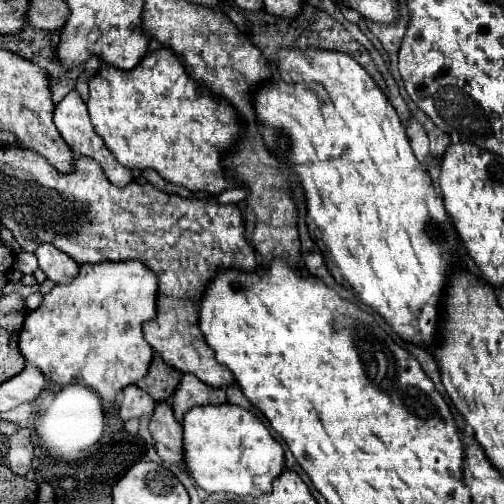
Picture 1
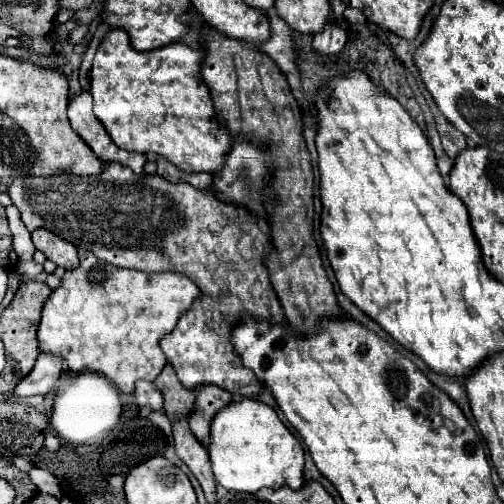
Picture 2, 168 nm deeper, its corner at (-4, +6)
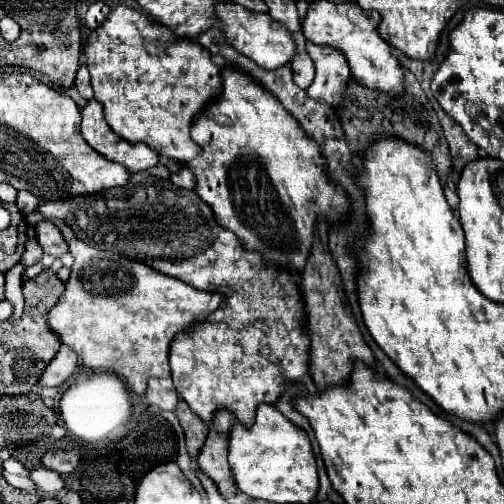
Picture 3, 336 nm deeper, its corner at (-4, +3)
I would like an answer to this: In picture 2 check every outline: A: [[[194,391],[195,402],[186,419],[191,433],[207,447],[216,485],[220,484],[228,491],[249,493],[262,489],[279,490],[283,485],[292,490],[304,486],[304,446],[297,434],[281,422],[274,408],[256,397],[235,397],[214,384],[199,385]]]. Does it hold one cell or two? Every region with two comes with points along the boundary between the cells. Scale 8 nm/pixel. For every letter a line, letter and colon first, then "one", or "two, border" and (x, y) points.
A: two, border (236, 397), (224, 405), (210, 420), (206, 444)

